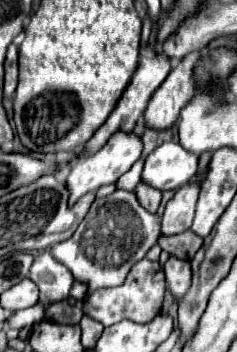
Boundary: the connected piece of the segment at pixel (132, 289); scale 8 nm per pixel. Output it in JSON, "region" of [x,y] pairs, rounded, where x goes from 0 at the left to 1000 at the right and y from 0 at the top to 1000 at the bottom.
{"region":[[[603,736],[586,741],[586,753],[570,753],[570,764],[553,764],[519,810],[485,821],[418,821],[384,832],[359,849],[359,889],[401,901],[443,929],[485,923],[519,906],[553,906],[570,918],[637,918],[679,889],[688,849],[696,849],[696,776],[671,747]]]}

